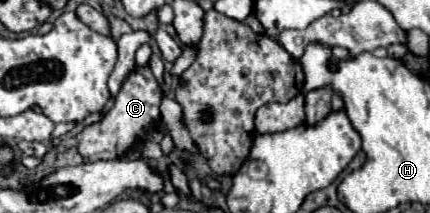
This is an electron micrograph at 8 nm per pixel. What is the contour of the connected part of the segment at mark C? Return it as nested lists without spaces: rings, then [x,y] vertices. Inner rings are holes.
[[[149,65],[145,67],[135,67],[127,79],[123,81],[121,91],[115,97],[115,105],[103,115],[99,123],[93,123],[85,127],[79,135],[79,153],[89,159],[89,161],[99,161],[99,159],[117,159],[123,153],[129,151],[129,147],[137,141],[141,141],[147,133],[147,129],[159,121],[159,103],[161,103],[161,91],[159,83],[153,77]]]

